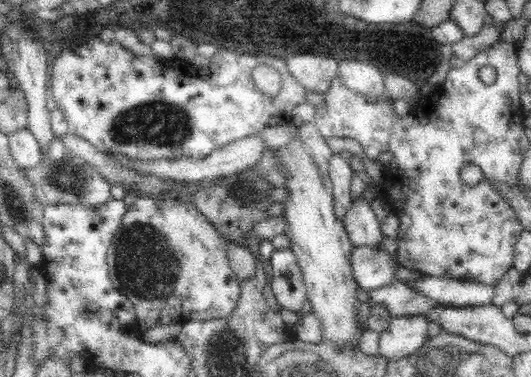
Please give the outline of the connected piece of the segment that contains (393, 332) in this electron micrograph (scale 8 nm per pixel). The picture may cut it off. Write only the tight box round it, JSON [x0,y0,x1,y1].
[379,315,430,361]

